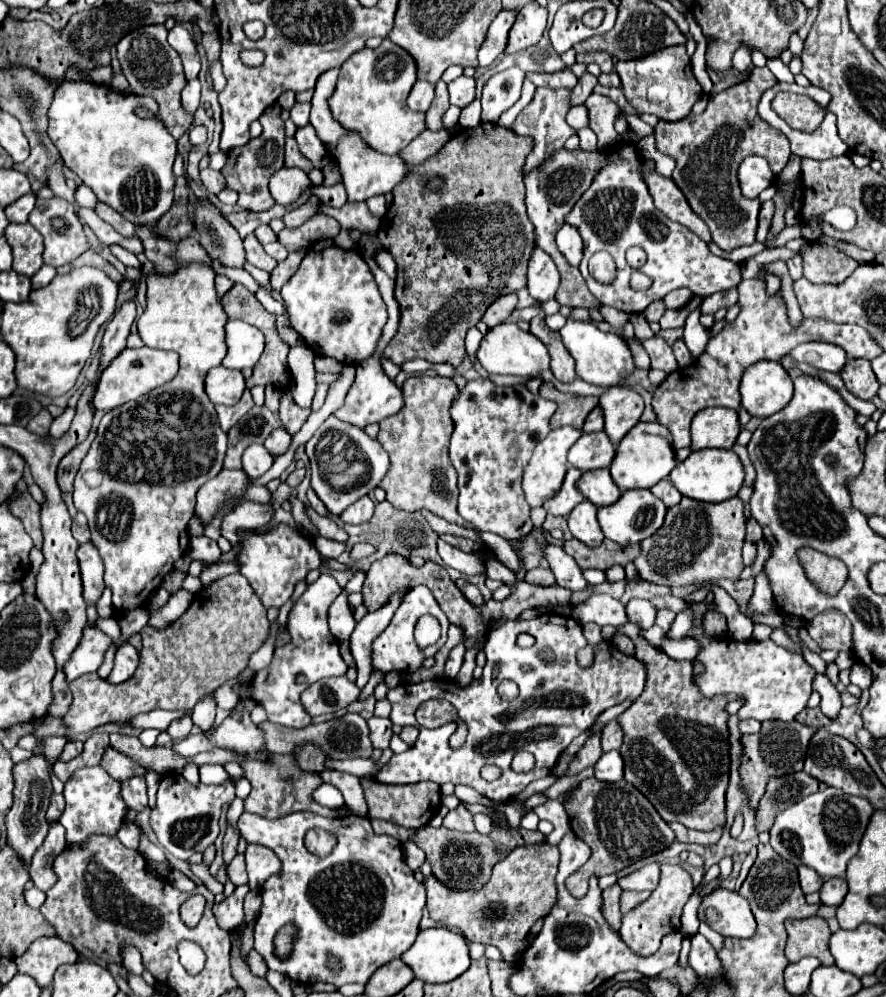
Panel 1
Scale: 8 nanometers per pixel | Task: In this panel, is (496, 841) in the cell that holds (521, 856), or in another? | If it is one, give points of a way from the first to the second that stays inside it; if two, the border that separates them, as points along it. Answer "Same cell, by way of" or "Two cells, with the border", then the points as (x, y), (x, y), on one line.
Two cells, with the border (471, 890), (481, 889), (490, 880), (494, 865), (504, 859), (504, 857), (507, 857), (508, 853), (511, 853), (516, 847), (544, 843), (546, 840)

